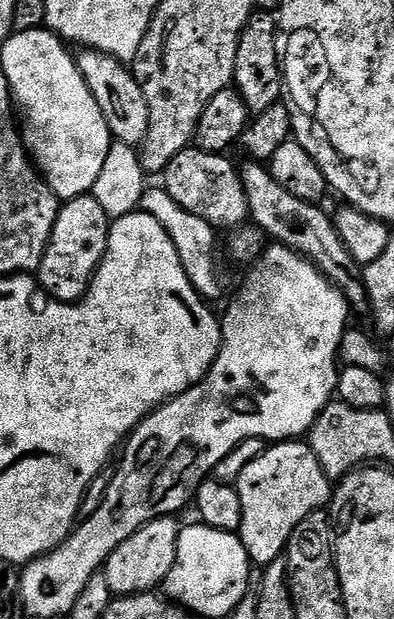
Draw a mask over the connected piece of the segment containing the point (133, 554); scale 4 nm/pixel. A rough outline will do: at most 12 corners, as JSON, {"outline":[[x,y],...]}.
{"outline":[[177,518],[146,523],[105,561],[116,597],[159,590],[178,554]]}

